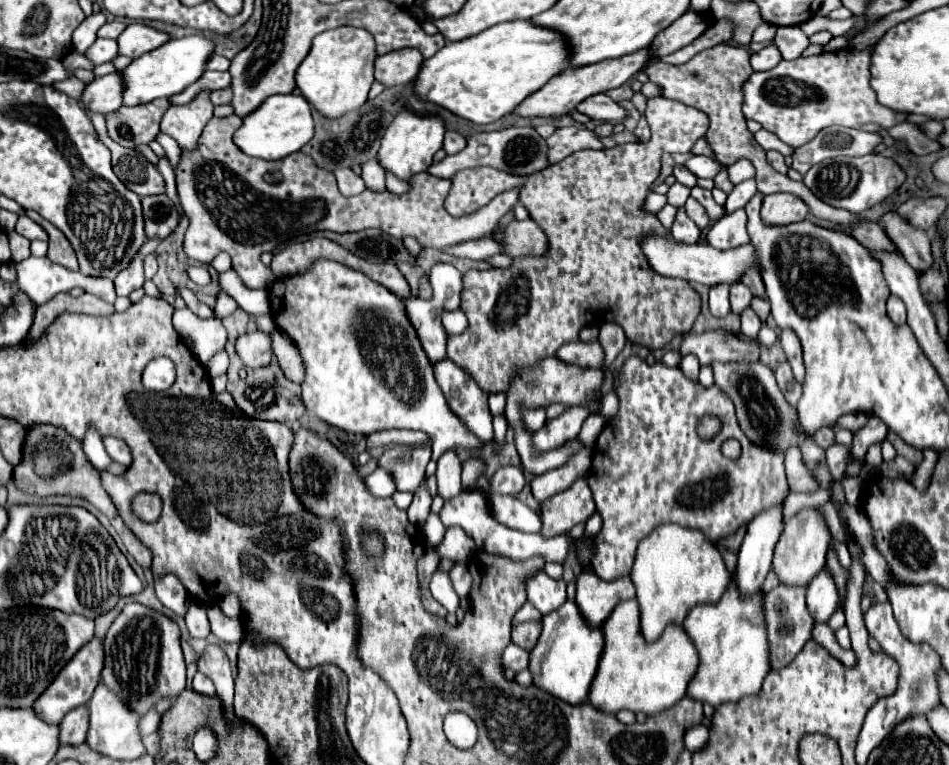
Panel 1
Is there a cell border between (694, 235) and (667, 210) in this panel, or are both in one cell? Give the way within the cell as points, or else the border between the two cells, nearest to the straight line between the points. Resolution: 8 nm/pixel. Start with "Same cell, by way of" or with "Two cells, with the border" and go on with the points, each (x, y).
Two cells, with the border (669, 230), (672, 228), (677, 213), (677, 208)

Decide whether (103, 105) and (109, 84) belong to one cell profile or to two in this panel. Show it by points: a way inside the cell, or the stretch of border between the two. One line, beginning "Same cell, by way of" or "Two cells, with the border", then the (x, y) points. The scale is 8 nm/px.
Same cell, by way of (101, 95)

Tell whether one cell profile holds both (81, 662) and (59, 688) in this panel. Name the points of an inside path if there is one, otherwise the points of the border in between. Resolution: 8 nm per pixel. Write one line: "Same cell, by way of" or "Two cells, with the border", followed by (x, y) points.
Same cell, by way of (65, 674)

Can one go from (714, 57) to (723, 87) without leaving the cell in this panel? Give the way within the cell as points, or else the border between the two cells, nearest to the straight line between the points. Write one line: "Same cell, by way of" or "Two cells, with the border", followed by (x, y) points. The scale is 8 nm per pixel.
Same cell, by way of (710, 74)

